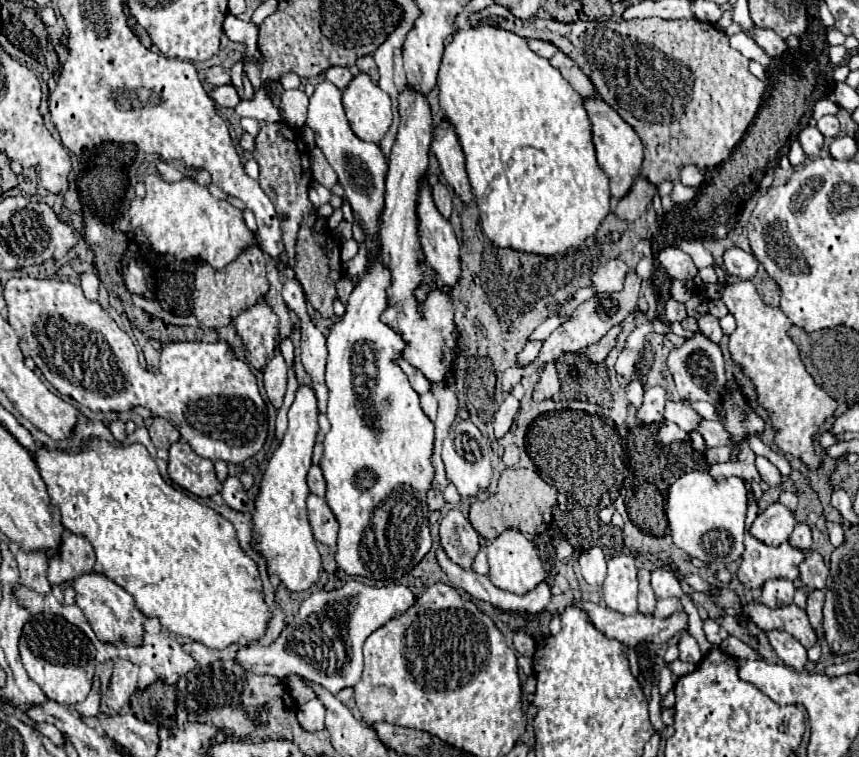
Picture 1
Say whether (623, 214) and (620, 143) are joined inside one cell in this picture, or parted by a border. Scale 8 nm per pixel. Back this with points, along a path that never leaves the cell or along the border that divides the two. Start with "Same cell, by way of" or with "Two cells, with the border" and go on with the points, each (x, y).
Two cells, with the border (614, 201), (619, 200), (621, 199), (621, 197), (627, 195), (629, 189), (631, 189), (631, 187), (633, 186), (634, 180), (639, 175)

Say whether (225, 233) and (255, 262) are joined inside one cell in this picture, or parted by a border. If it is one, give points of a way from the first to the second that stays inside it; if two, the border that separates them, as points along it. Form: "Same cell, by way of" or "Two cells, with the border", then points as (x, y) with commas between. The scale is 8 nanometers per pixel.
Two cells, with the border (197, 262), (203, 260), (210, 263), (211, 267), (215, 269), (222, 269), (235, 261), (241, 251), (256, 244)

